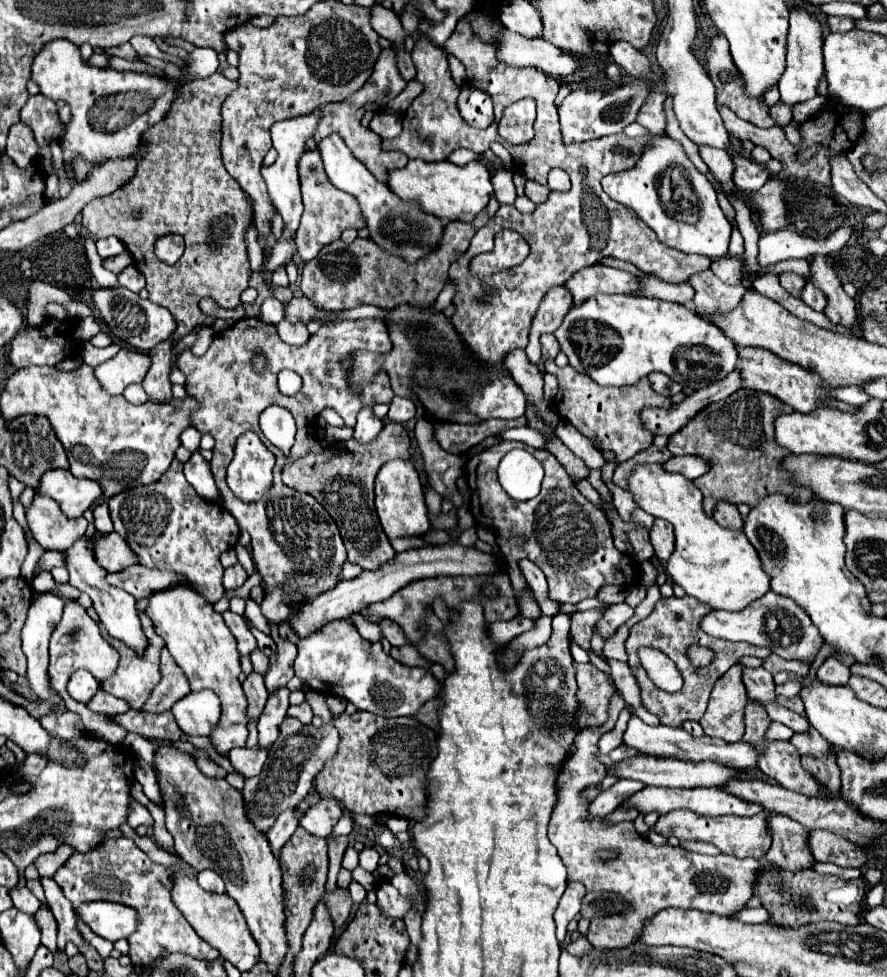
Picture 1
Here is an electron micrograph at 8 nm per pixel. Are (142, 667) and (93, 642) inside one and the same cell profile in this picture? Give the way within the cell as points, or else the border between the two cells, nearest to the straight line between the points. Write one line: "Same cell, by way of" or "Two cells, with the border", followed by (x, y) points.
Two cells, with the border (100, 685), (115, 676), (121, 659), (119, 651), (104, 637), (104, 632)

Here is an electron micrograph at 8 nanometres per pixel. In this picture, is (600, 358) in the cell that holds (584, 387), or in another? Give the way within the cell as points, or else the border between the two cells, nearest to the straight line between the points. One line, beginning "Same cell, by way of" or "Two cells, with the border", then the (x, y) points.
Two cells, with the border (569, 364), (574, 366), (575, 370), (578, 370), (580, 373), (593, 378), (601, 386), (628, 386), (636, 384), (641, 378), (648, 377)

